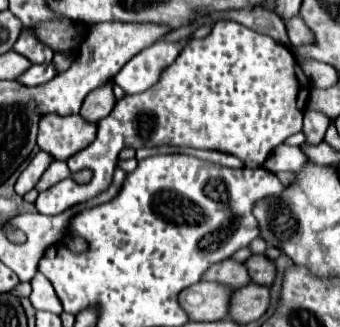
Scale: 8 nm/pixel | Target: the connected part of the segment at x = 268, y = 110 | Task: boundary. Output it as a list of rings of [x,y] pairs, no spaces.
[[[218,20],[218,24],[212,28],[212,32],[206,38],[200,38],[184,46],[176,62],[170,66],[168,72],[162,74],[160,82],[152,90],[134,96],[126,94],[122,100],[116,102],[114,110],[106,118],[96,122],[98,126],[96,140],[68,158],[70,172],[90,168],[94,172],[92,180],[88,184],[76,184],[72,178],[64,178],[52,188],[40,192],[36,200],[36,210],[48,216],[62,214],[64,210],[88,202],[90,198],[108,190],[114,178],[114,170],[118,166],[118,154],[124,148],[138,150],[152,146],[190,146],[190,148],[218,150],[240,158],[246,168],[260,168],[276,146],[284,144],[288,136],[302,132],[302,114],[309,95],[310,80],[306,78],[294,54],[286,46],[274,42],[270,36],[248,30],[238,22]]]

